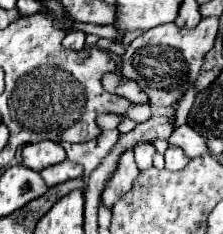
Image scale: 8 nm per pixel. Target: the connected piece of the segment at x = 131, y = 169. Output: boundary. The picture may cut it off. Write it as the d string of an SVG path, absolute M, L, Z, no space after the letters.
M125 150L117 162L117 168L111 180L105 184L105 190L103 190L103 202L107 204L107 208L113 208L113 204L121 198L121 194L125 194L133 186L133 180L137 178L137 174L139 174L139 168L133 160L133 152Z

